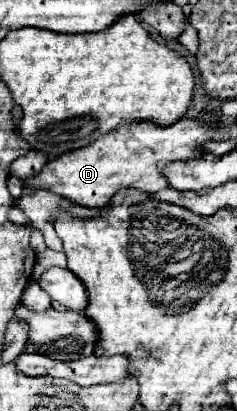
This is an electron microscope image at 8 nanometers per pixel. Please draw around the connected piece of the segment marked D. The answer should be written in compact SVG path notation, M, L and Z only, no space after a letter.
M180 119L170 127L158 127L148 121L122 125L86 147L50 159L38 175L24 181L24 189L28 193L46 189L80 207L106 207L120 189L128 187L144 193L156 193L166 187L166 179L162 177L164 165L198 157L202 153L200 145L212 139L216 127L216 123L206 125L194 119Z

